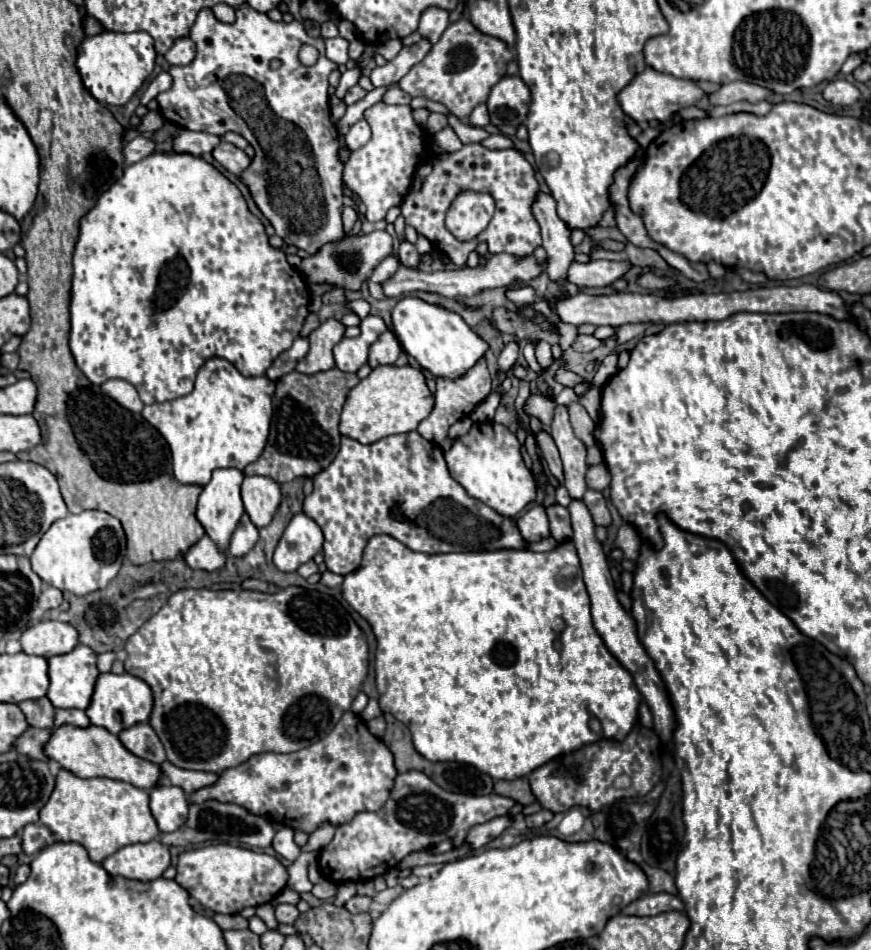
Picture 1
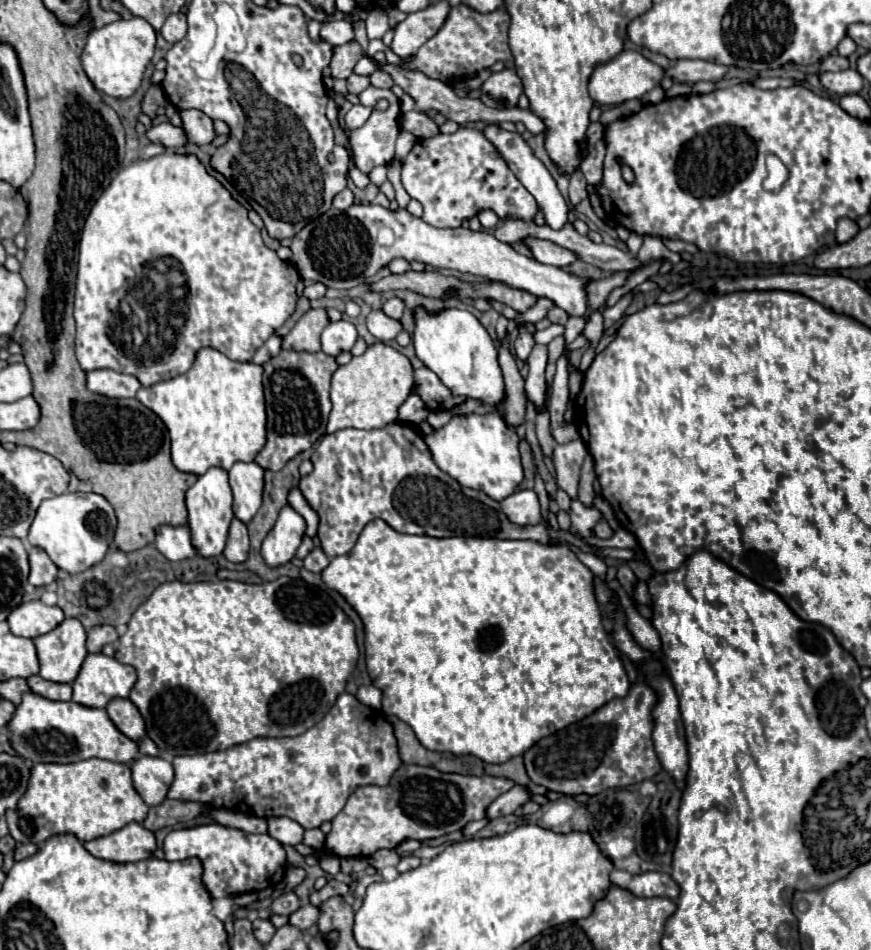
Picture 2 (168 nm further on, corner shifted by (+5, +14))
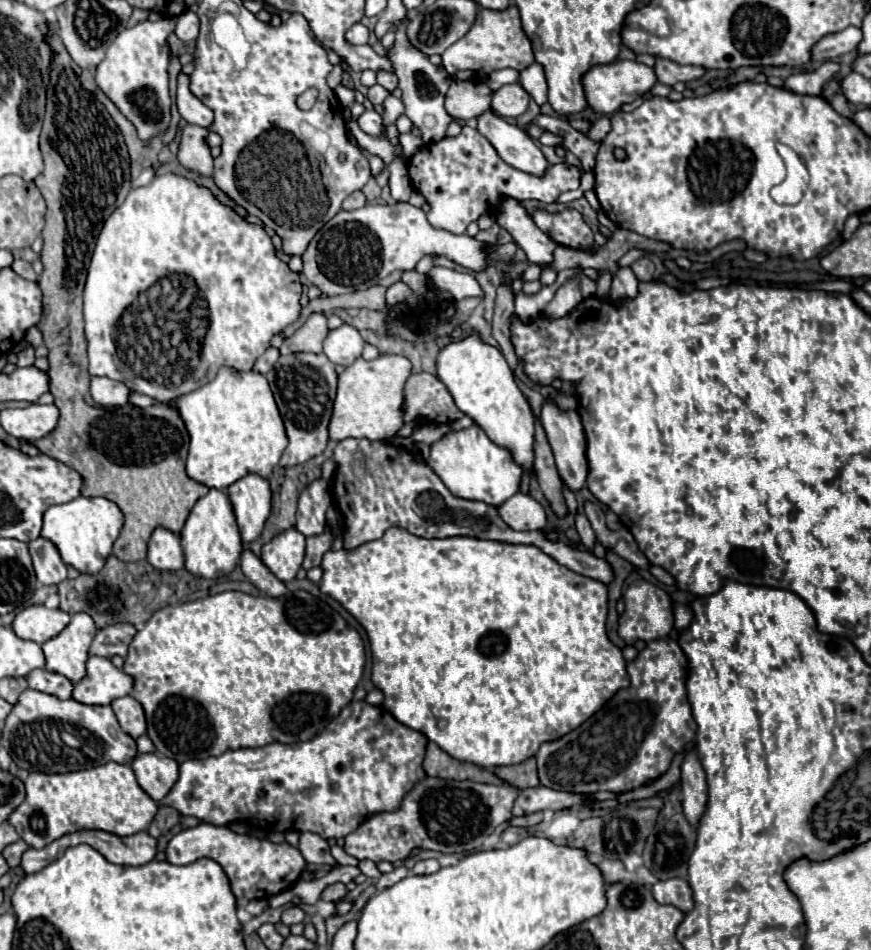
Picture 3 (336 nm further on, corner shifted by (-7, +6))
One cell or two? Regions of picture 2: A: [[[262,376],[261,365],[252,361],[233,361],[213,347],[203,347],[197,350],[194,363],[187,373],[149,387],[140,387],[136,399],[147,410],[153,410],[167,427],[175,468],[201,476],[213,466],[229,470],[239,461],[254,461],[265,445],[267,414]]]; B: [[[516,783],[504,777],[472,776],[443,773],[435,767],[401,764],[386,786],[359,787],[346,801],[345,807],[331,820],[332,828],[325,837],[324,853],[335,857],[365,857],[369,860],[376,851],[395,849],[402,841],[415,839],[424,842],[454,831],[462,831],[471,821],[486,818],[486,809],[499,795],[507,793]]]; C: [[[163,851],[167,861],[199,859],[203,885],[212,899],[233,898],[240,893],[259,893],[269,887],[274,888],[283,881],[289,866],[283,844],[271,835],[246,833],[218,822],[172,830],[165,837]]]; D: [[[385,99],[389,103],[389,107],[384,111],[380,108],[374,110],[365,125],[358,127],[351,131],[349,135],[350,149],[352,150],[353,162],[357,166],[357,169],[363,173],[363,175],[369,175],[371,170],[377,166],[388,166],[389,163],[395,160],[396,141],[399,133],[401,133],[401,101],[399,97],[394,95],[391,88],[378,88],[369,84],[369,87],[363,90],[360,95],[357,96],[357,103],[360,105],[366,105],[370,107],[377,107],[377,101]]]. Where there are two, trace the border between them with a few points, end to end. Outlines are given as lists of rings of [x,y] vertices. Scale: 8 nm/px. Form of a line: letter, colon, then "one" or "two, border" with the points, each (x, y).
A: one
B: one
C: one
D: one

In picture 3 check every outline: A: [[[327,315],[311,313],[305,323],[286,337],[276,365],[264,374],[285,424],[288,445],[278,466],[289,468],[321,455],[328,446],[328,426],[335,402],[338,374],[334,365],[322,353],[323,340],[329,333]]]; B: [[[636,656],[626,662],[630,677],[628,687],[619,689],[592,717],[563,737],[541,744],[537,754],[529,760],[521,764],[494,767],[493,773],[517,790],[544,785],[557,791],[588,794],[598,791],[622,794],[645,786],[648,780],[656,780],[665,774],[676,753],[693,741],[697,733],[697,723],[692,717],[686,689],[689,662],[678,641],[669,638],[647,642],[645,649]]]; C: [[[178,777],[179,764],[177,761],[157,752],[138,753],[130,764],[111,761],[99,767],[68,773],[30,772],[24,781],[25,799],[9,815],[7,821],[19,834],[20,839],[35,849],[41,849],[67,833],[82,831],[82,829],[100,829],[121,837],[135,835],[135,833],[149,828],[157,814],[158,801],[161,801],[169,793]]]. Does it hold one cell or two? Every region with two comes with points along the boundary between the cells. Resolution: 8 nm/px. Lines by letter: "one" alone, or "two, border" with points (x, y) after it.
A: two, border (283, 352), (308, 351), (321, 353)
B: two, border (534, 757), (537, 778), (540, 784)
C: two, border (130, 763), (130, 768), (138, 784), (157, 802)

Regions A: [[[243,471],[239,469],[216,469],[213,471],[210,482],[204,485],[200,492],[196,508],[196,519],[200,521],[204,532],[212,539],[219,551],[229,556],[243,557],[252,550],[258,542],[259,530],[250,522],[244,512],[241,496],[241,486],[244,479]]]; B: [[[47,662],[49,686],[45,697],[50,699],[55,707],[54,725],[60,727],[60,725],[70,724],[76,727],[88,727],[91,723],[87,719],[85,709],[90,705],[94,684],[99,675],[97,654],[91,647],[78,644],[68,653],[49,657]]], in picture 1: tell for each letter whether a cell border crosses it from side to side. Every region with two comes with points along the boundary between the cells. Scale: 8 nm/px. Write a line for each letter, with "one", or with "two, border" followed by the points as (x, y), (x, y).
A: two, border (244, 514), (239, 518), (231, 534), (226, 552)
B: two, border (55, 708), (81, 708), (84, 710)

